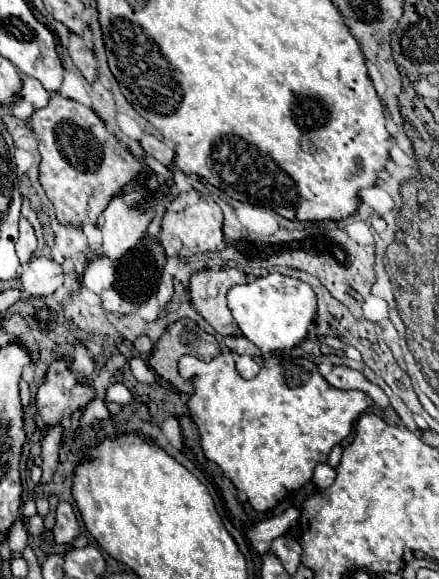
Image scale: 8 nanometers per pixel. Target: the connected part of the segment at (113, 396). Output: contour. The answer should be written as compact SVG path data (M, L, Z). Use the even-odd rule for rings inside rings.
M116 383L109 386L107 389L104 401L116 402L124 405L128 404L132 398L133 396L128 388L121 383Z

